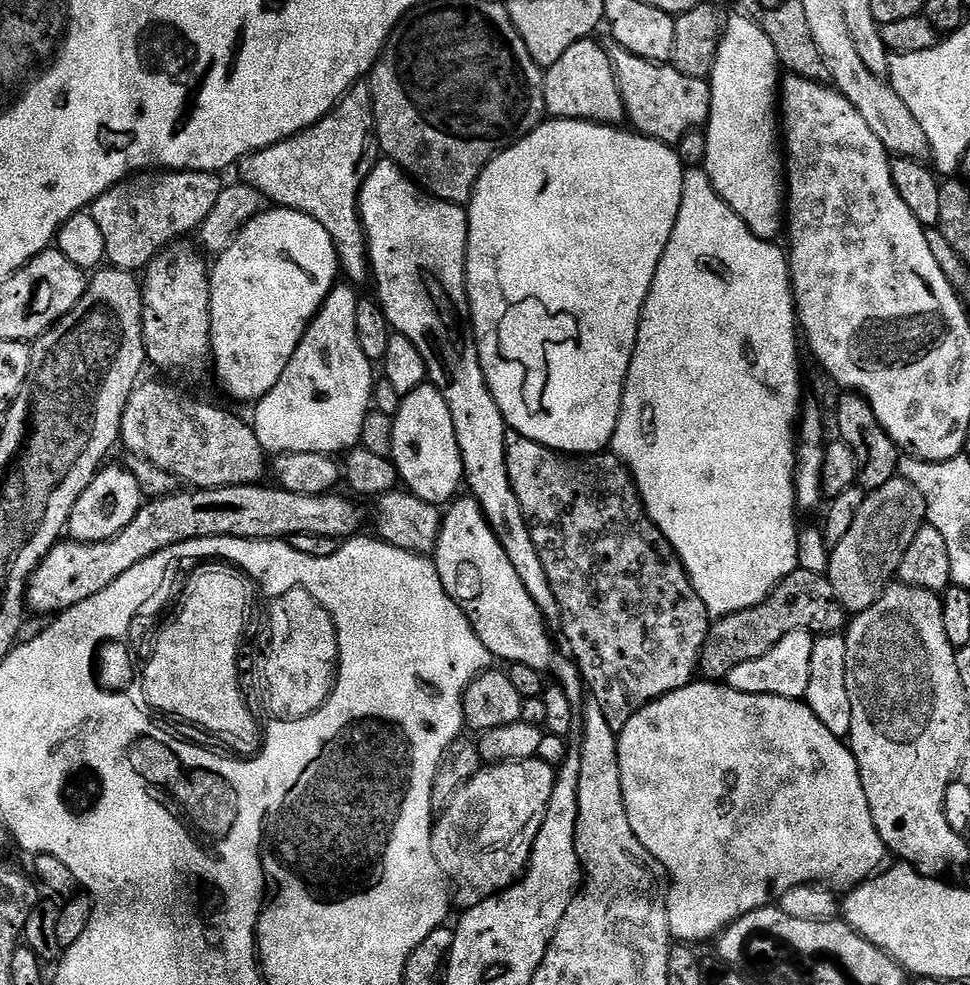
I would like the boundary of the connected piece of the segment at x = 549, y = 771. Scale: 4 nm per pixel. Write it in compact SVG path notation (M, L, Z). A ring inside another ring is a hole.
M539 758L481 767L435 817L432 849L450 881L455 907L467 910L478 906L478 902L505 892L527 872L546 806L554 794L556 773L557 769Z

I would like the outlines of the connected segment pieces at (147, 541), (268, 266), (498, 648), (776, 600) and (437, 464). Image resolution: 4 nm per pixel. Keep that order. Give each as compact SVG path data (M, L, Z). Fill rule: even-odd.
M258 483L239 484L229 488L184 490L188 492L176 490L169 495L141 503L138 514L132 519L130 526L114 534L114 538L93 544L84 544L81 540L71 538L57 542L48 551L43 562L32 571L26 593L27 607L31 611L33 608L36 612L52 612L51 614L66 612L69 608L78 606L78 602L86 602L86 598L94 598L94 594L102 594L102 590L106 590L110 582L122 578L122 574L126 574L126 570L131 570L138 562L187 540L201 540L215 536L233 536L243 540L283 540L298 534L318 534L322 538L334 538L337 542L343 542L355 537L361 531L360 508L355 504L357 503L355 499L347 500L344 496L336 496L337 494L327 496L290 494L279 486L264 487L263 483Z
M272 206L245 222L244 229L236 235L232 245L219 253L215 260L210 268L210 356L214 364L216 360L216 376L234 399L258 402L278 386L278 378L282 378L282 370L286 370L290 358L294 358L298 342L302 342L312 319L320 313L320 307L332 289L337 287L336 247L330 234L326 234L326 226L314 222L314 218L289 208Z
M464 494L453 499L447 511L443 513L434 551L434 563L438 570L438 578L442 578L442 586L446 594L450 594L450 598L464 611L470 626L478 634L482 646L486 646L486 650L491 652L497 661L508 660L509 665L530 666L534 670L547 674L551 679L553 676L556 679L553 681L558 682L558 686L573 706L583 705L586 700L586 685L580 669L563 651L560 653L556 649L556 644L552 641L551 634L548 633L550 628L544 615L538 610L534 598L526 594L526 586L522 586L522 578L518 578L518 573L514 570L510 558L506 558L506 550L502 550L502 542L498 542L494 530L490 530L478 502L471 494Z
M797 567L796 571L791 572L758 606L719 617L709 627L708 637L700 652L698 669L705 681L723 681L730 670L734 670L734 666L742 666L742 662L754 662L754 658L762 658L762 654L774 650L774 646L778 646L786 634L836 634L845 627L845 610L838 602L834 586L830 586L827 575L820 573L819 576L804 567Z
M422 383L401 399L392 424L390 459L396 466L399 483L418 499L437 506L447 505L461 491L464 467L458 450L458 434L454 434L454 418L450 418L446 398L442 398L432 383Z

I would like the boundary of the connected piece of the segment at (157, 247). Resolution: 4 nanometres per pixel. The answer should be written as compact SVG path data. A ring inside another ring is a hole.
M145 170L139 174L129 175L127 178L119 180L113 188L107 188L104 193L99 196L90 206L90 211L94 222L98 222L98 230L102 230L102 238L106 242L106 250L104 251L107 263L113 268L120 268L124 272L133 274L139 273L147 268L148 264L155 256L168 247L169 244L177 243L187 232L195 233L202 222L206 222L206 214L210 214L210 210L214 210L214 202L218 202L218 194L222 187L221 177L214 172L173 172L171 170Z

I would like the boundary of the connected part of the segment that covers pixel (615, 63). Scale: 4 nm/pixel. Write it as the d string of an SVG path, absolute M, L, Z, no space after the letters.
M613 43L611 47L607 49L608 60L622 94L627 123L635 131L676 146L687 132L707 125L712 101L712 86L707 79L690 78L673 68L671 63L651 64L646 58L632 56L630 50L620 44Z

